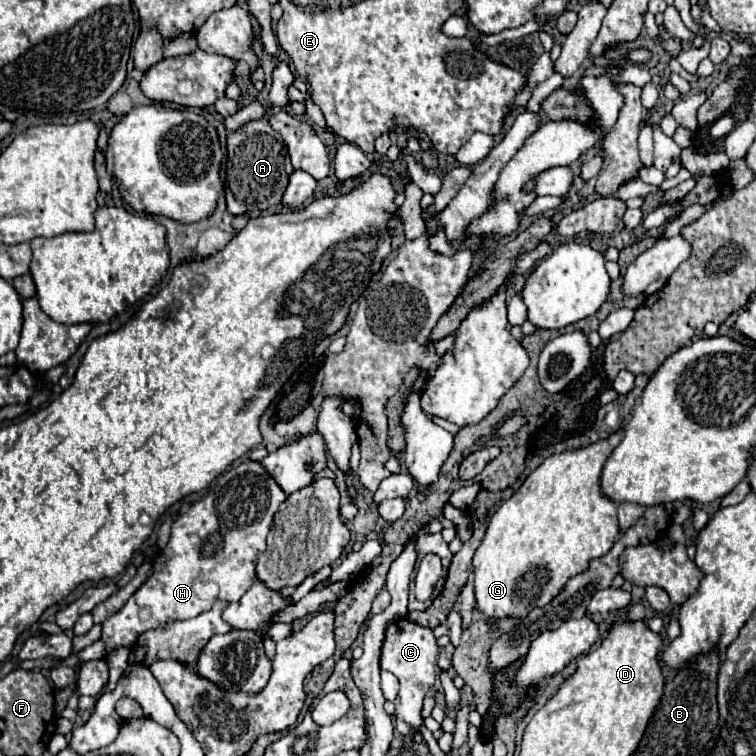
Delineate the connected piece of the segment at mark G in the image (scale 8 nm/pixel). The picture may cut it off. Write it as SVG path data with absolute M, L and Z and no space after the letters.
M624 430L612 432L608 438L598 440L584 448L566 450L546 458L522 486L502 502L502 506L490 518L486 536L474 554L474 592L476 606L486 618L498 616L526 616L534 606L546 606L558 590L574 576L586 570L590 558L604 556L616 538L620 536L616 510L618 504L612 502L600 490L600 476L606 458L624 438Z

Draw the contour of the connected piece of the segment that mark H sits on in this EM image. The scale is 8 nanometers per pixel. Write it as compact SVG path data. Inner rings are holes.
M246 462L228 468L202 500L194 502L184 516L176 518L176 522L172 524L170 542L156 558L152 576L132 594L132 598L126 602L126 606L120 612L112 614L102 624L100 640L104 642L106 654L120 646L132 648L138 636L150 628L158 628L164 626L166 622L174 622L182 618L194 618L202 610L210 610L210 606L216 600L226 600L226 602L240 600L256 580L256 558L260 552L266 550L266 536L270 532L272 518L284 500L286 494L274 482L274 478L266 474L260 462Z

